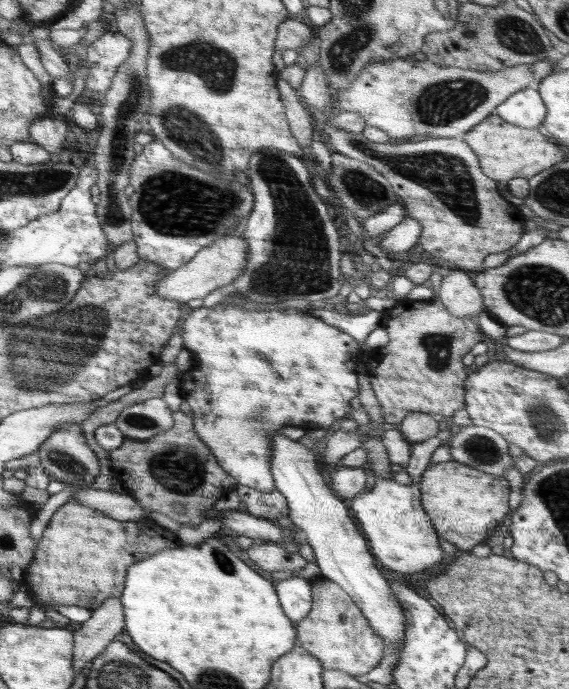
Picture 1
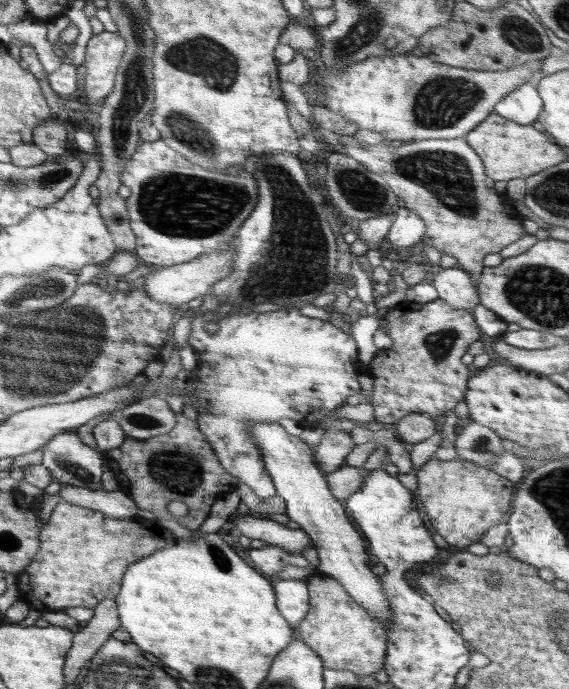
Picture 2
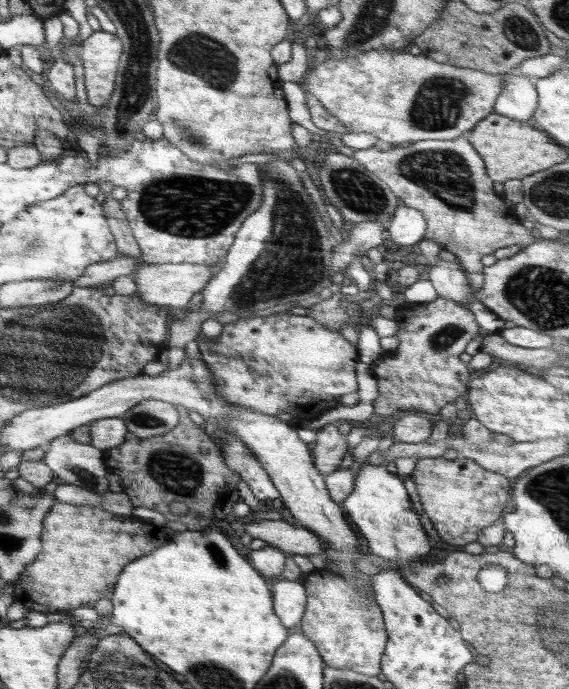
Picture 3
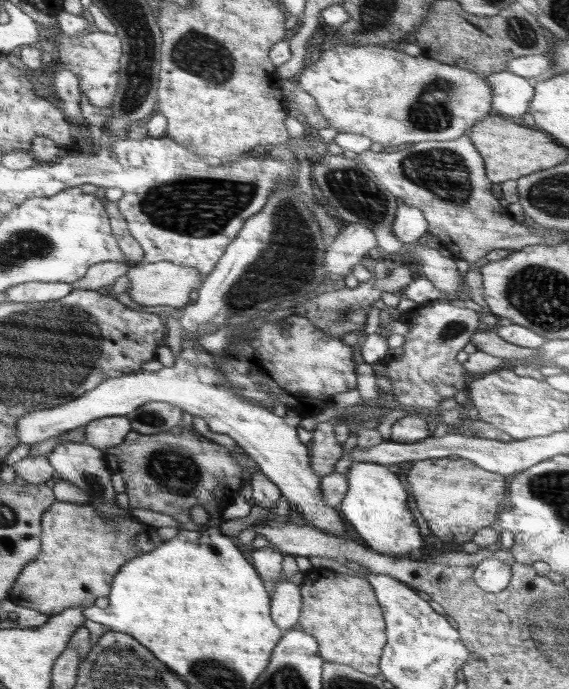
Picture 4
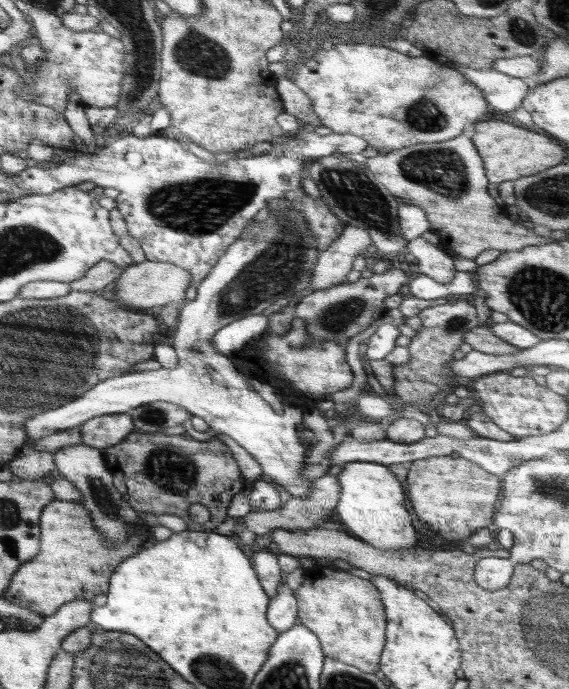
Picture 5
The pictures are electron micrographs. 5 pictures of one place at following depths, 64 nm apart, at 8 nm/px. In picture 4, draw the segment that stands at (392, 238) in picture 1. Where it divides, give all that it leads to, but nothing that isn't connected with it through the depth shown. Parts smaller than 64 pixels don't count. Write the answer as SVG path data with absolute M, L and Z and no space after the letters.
M404 204L397 208L392 232L398 240L410 244L426 234L427 226L427 220L419 208Z

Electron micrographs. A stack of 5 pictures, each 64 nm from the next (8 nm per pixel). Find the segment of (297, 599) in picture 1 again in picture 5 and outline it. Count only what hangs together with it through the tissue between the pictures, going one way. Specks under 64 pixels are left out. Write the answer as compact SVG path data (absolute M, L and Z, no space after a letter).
M287 584L280 585L278 594L269 600L267 608L268 624L278 634L294 627L297 620L298 601L295 592Z

